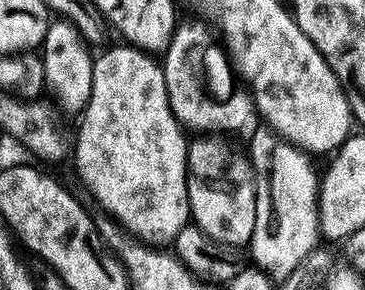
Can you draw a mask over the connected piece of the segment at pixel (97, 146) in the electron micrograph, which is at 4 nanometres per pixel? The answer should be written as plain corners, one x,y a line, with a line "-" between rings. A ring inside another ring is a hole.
121,46
122,48
110,48
107,47
105,50
107,52
97,53
94,56
94,69
92,70
92,94
90,95
90,101
86,103
86,108
80,114
80,120
82,120
82,125
78,128
78,141
73,141
72,144
72,160
74,156
74,164
78,167
78,176
82,179
82,184
84,187
90,191
90,196
95,200
96,203
99,204
101,211
105,213
105,215
110,216
124,231
129,232
131,236
136,240
142,241
144,244
148,244
151,246
170,246
173,245
174,239
176,238
176,234
180,234
180,230
184,230
190,223
190,203
188,202
188,186
186,185
186,150
188,147
188,136
184,131
181,124
178,123
178,120
172,114
172,106
168,102
168,90
166,89
166,83
164,82
164,74
162,73
162,65
159,63
157,59
149,52
143,52
140,48
135,48
133,46

